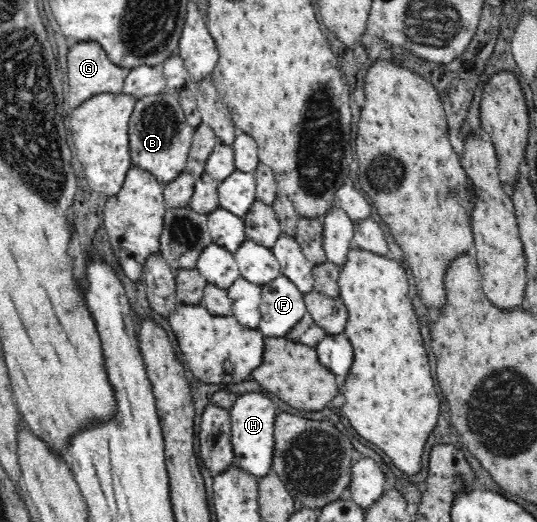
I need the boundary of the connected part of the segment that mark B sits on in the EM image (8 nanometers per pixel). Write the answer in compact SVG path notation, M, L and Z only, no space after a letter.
M164 91L137 99L128 124L132 166L149 171L162 185L186 171L188 152L196 128L186 119L175 92Z

